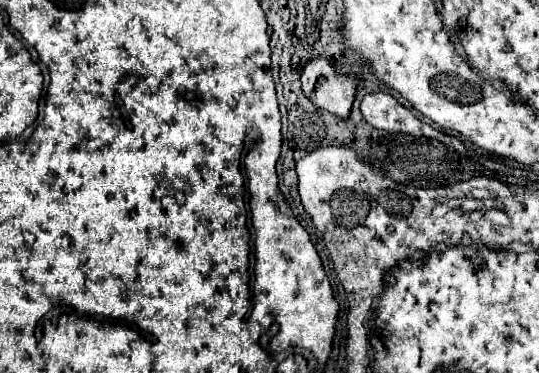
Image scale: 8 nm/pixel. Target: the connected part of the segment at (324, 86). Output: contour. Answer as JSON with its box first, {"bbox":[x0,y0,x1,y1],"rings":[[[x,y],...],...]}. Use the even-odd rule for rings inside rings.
{"bbox":[302,58,356,120],"rings":[[[314,58],[302,68],[302,90],[316,108],[346,120],[356,94],[356,80],[338,74],[326,58]]]}

